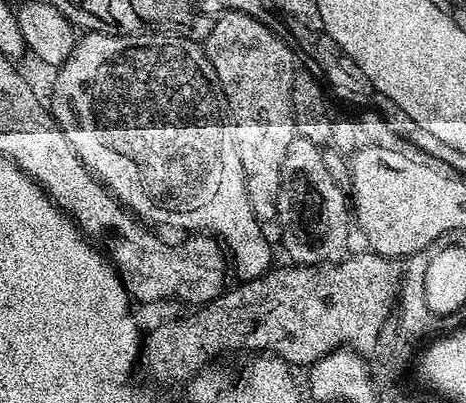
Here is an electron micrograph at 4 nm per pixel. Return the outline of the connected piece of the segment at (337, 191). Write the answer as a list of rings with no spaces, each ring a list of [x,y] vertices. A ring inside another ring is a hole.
[[[294,136],[280,171],[277,224],[282,224],[282,245],[295,265],[333,265],[347,256],[352,229],[348,193],[330,174],[323,150],[312,139]]]

